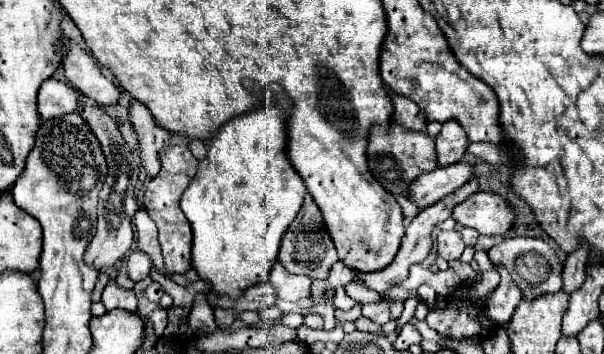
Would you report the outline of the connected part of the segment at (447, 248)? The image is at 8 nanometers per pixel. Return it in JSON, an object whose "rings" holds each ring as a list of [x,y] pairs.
{"rings":[[[441,231],[437,237],[437,255],[441,255],[445,261],[459,259],[465,249],[465,243],[459,235],[459,231]]]}

